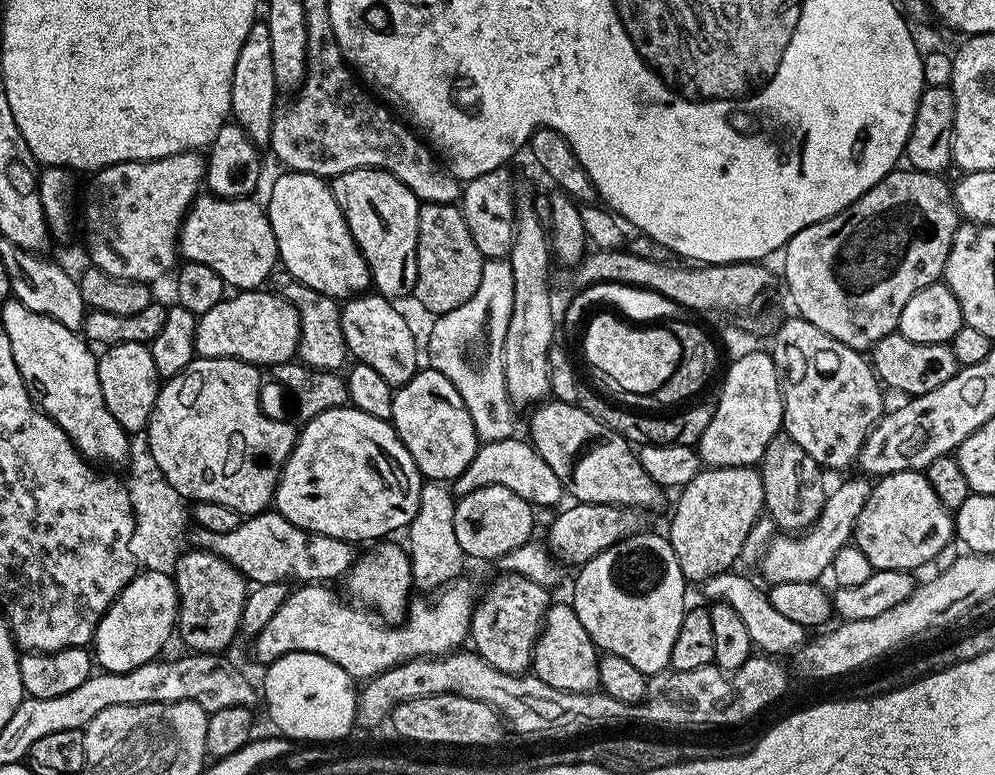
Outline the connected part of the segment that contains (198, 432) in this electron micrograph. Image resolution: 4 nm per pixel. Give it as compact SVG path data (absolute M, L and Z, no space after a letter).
M197 358L190 362L190 366L186 366L186 370L182 370L177 376L167 377L161 383L160 393L154 402L154 410L148 419L146 429L148 445L150 446L150 454L154 454L154 462L158 462L158 470L162 470L162 474L166 474L166 482L170 482L170 486L174 486L174 490L178 490L178 494L184 497L185 501L218 502L222 506L230 506L230 510L239 512L244 518L265 511L273 503L278 473L287 462L292 448L296 445L298 428L297 425L287 424L284 420L275 420L274 417L264 413L264 408L260 405L260 372L261 369L257 365L247 364L244 360Z

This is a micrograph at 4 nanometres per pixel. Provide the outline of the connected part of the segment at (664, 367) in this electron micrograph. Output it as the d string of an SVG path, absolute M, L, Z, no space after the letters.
M619 315L594 316L587 321L582 332L585 358L602 375L609 376L622 391L651 397L662 386L662 382L666 382L666 378L674 374L678 366L678 338L674 338L674 334L666 326L637 326Z

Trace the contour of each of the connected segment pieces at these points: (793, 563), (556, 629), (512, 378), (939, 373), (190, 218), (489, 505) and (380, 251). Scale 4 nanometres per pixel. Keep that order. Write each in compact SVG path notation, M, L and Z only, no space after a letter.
M856 474L853 480L842 481L833 492L831 489L825 495L822 510L812 527L799 534L776 534L767 544L764 555L760 557L759 579L768 586L782 582L819 581L819 576L823 572L825 575L831 569L834 554L838 554L838 550L842 550L845 544L853 539L858 514L862 514L866 498L870 498L872 485L871 479L860 474Z
M549 603L548 612L544 615L544 626L532 651L531 675L537 676L546 686L554 686L554 690L567 692L595 692L600 679L598 678L598 662L601 653L596 643L586 634L586 626L578 622L578 614L571 603Z
M522 186L516 188L512 249L507 254L508 265L514 274L514 306L510 326L506 326L506 342L502 362L506 374L508 396L513 405L536 406L549 399L550 362L548 352L554 347L552 340L558 332L558 320L552 317L552 296L548 293L548 267L554 264L550 247L550 232L538 218L532 205L533 193Z
M900 331L891 332L873 346L870 350L870 363L885 389L893 388L896 392L905 392L903 395L908 398L930 394L930 390L950 382L950 378L954 378L954 374L962 367L958 358L954 358L951 343L912 342Z
M201 194L192 201L184 221L180 224L180 235L178 237L178 252L187 262L202 262L202 266L210 266L215 270L225 285L236 290L256 290L260 284L275 268L278 268L278 257L276 255L276 239L274 230L270 226L265 209L255 204L255 199L245 198L242 200L227 200L221 196Z
M506 484L482 486L470 494L459 497L454 510L454 535L462 546L465 557L476 560L499 561L500 557L518 550L518 546L533 539L534 508L526 503Z
M359 168L358 170L350 170L343 172L337 176L331 177L330 187L334 198L338 202L338 206L342 210L342 214L346 218L346 226L350 230L350 234L354 238L354 242L359 246L360 252L364 256L364 261L368 263L368 269L372 275L372 284L375 291L381 296L389 298L397 298L396 296L404 296L413 291L416 286L416 247L418 246L418 214L420 213L421 201L402 182L398 182L398 178L394 178L388 172L383 172L380 168Z

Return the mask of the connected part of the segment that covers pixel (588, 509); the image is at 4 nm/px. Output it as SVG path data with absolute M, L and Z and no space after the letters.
M579 502L571 506L573 508L568 508L565 512L557 511L552 523L547 525L546 544L557 557L561 556L561 561L569 560L570 563L576 564L575 566L584 565L590 558L602 554L602 550L617 544L624 536L633 536L645 527L644 520L640 517L643 515L635 508L615 508L609 504Z

